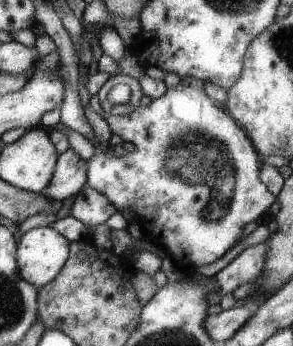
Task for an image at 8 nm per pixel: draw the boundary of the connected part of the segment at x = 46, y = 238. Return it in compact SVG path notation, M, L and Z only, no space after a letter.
M47 225L24 232L16 246L17 270L21 278L36 288L53 280L67 260L69 243Z

